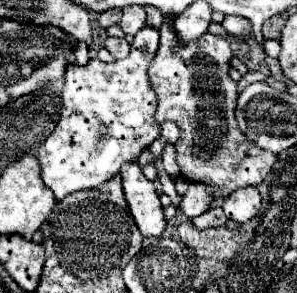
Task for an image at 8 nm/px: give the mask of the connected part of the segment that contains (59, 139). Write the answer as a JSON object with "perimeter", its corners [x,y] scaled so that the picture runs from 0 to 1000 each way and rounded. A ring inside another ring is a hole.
{"perimeter":[[[485,92],[458,113],[438,188],[411,208],[343,215],[330,201],[303,201],[296,222],[236,215],[222,235],[222,283],[209,304],[209,379],[202,406],[168,454],[168,468],[141,488],[128,515],[128,549],[141,577],[141,618],[182,652],[189,679],[209,686],[222,666],[316,645],[370,604],[384,604],[404,570],[431,549],[458,549],[485,502],[498,502],[519,474],[539,468],[539,427],[519,413],[525,331],[498,283],[498,222],[532,167],[532,99]]]}

